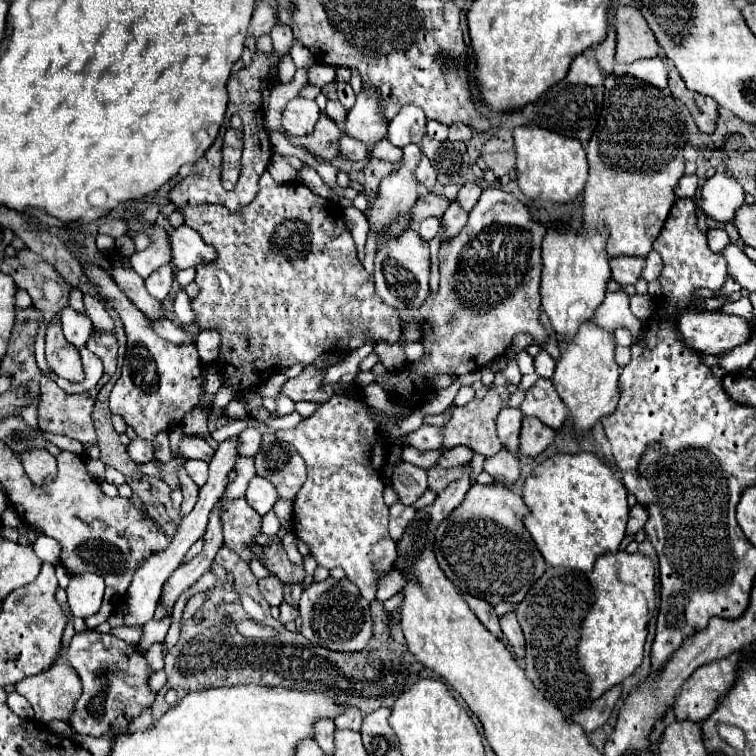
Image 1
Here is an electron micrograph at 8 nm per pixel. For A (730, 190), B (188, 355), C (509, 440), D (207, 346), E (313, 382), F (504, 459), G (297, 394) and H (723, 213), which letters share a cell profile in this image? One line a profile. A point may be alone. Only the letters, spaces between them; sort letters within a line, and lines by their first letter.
A H
B
C
D
E G
F

